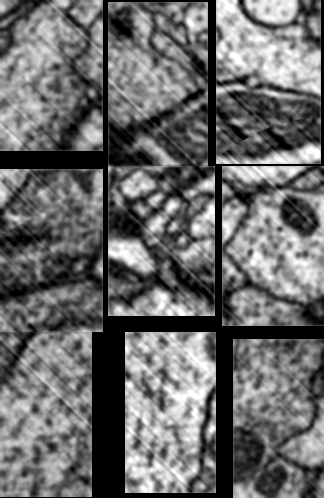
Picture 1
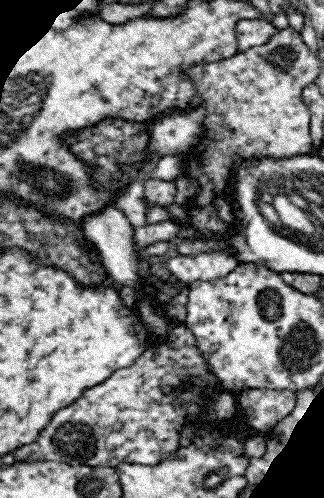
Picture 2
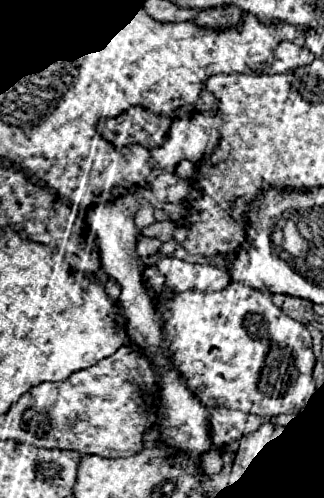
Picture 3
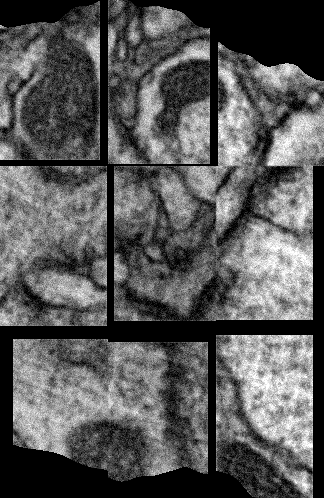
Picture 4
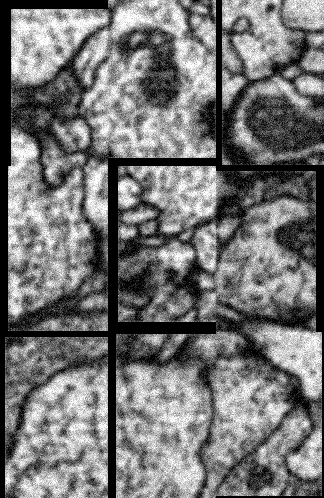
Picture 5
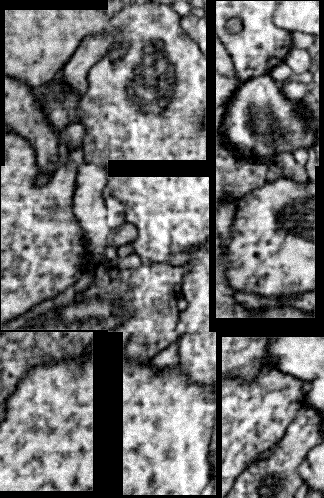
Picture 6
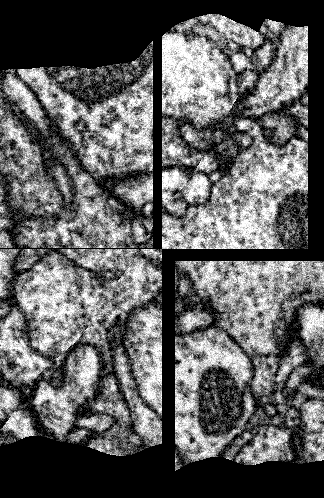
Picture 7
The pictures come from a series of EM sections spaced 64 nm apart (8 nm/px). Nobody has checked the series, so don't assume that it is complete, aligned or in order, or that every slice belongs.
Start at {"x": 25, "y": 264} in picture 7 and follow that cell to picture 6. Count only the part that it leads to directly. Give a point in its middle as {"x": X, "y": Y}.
{"x": 168, "y": 360}

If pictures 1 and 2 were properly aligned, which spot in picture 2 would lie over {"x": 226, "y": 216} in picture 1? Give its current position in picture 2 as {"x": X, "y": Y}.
{"x": 212, "y": 261}

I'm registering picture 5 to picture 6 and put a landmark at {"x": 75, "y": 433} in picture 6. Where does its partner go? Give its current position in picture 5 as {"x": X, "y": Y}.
{"x": 95, "y": 444}

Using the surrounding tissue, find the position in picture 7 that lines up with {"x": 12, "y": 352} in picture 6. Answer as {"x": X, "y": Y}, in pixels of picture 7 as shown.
{"x": 19, "y": 141}

